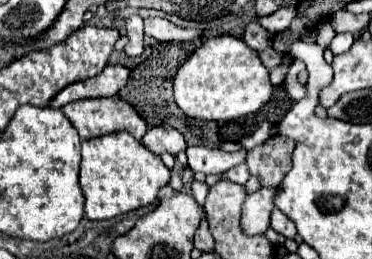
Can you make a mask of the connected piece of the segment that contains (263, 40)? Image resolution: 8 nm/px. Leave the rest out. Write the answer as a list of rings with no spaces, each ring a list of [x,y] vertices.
[[[250,22],[246,26],[246,32],[244,32],[244,42],[252,48],[252,50],[264,50],[264,48],[270,48],[272,46],[272,36],[270,32],[266,32],[258,22]]]

